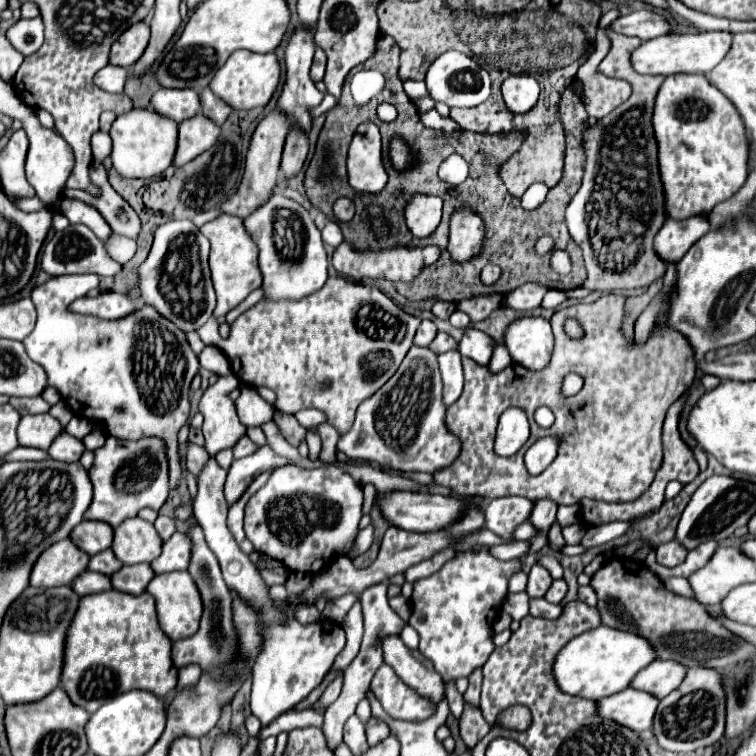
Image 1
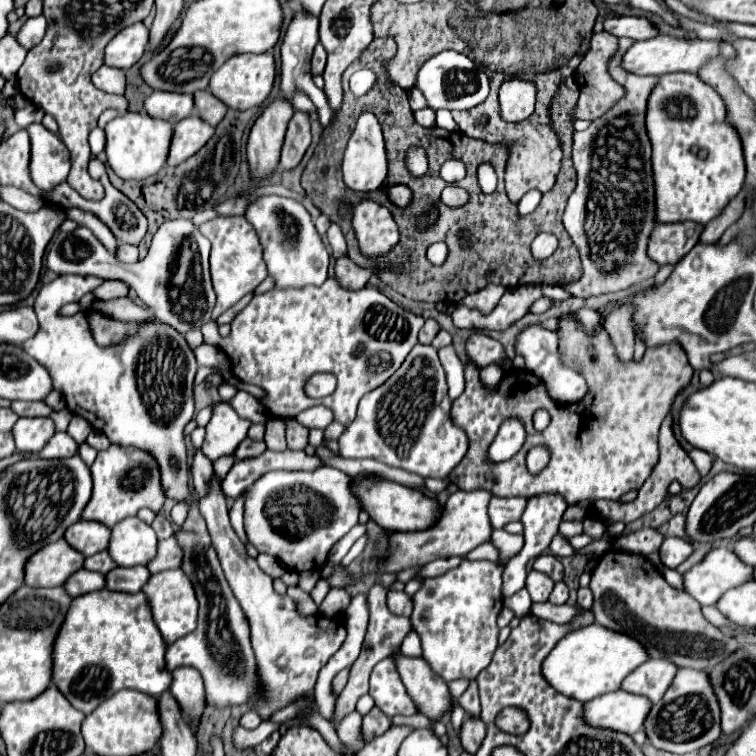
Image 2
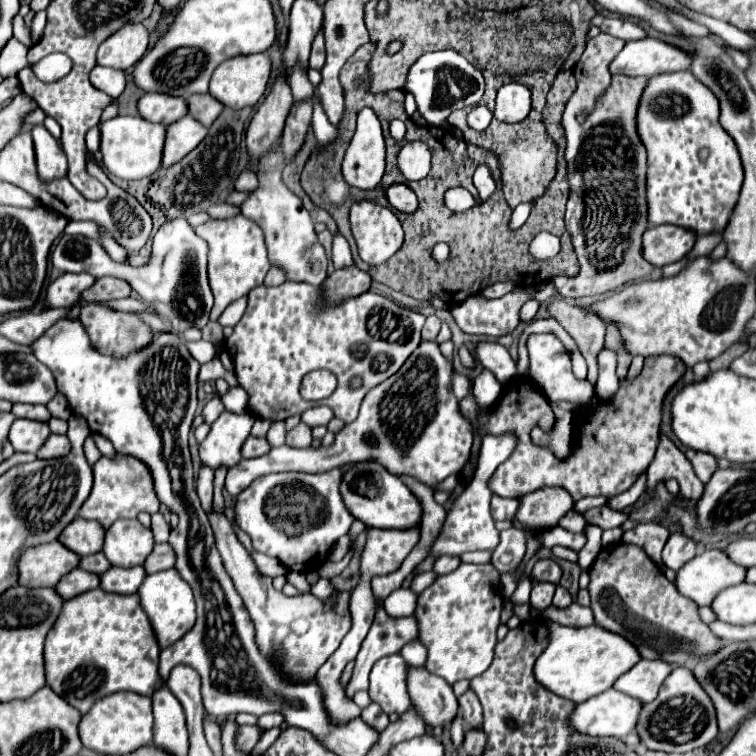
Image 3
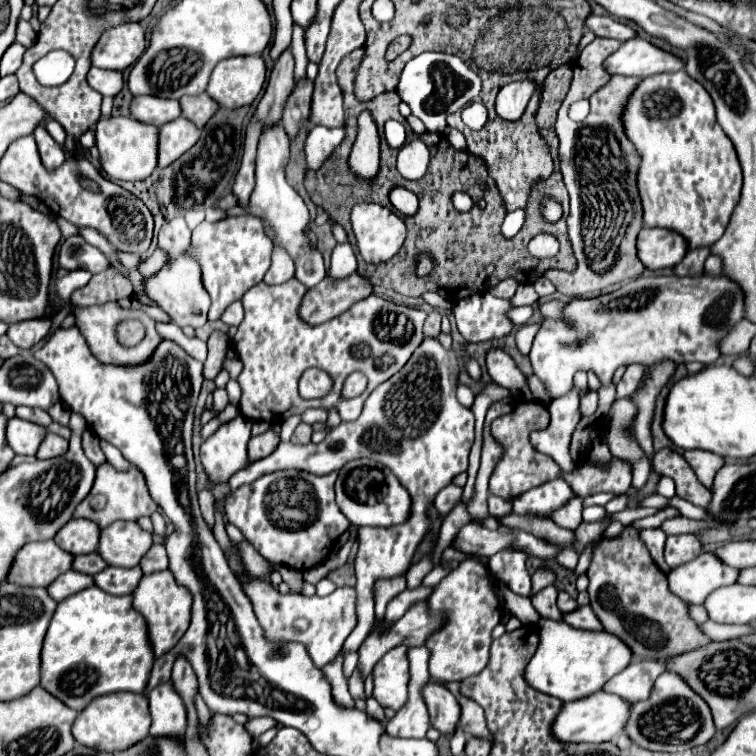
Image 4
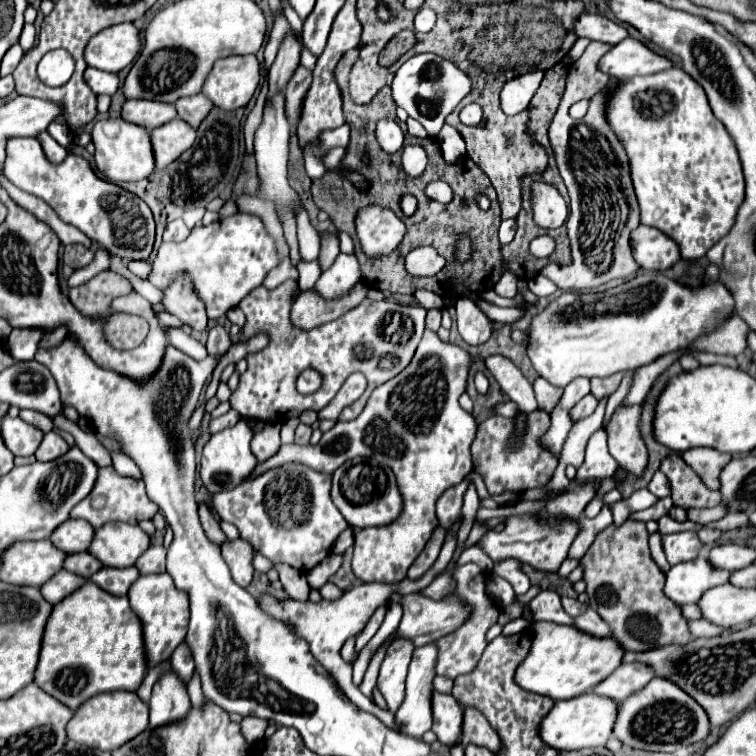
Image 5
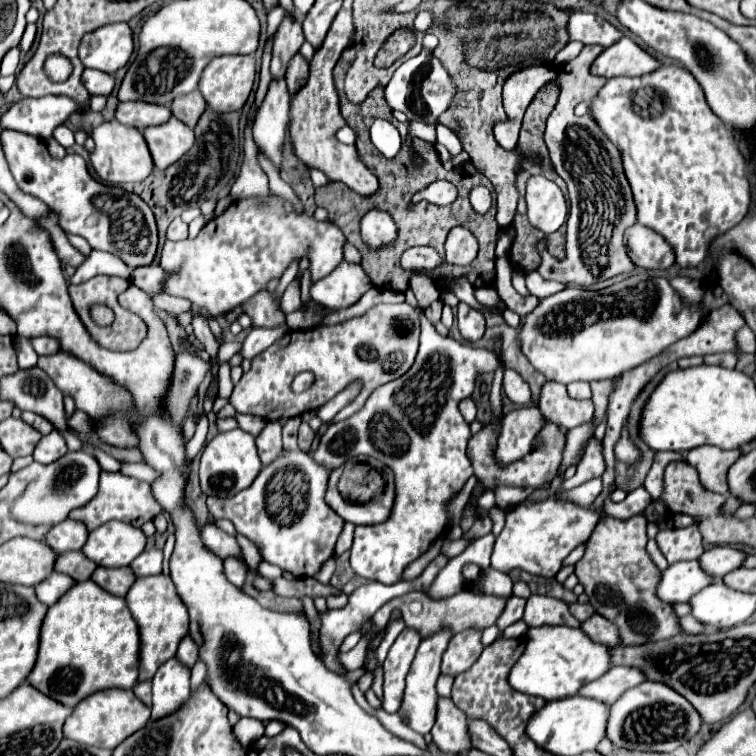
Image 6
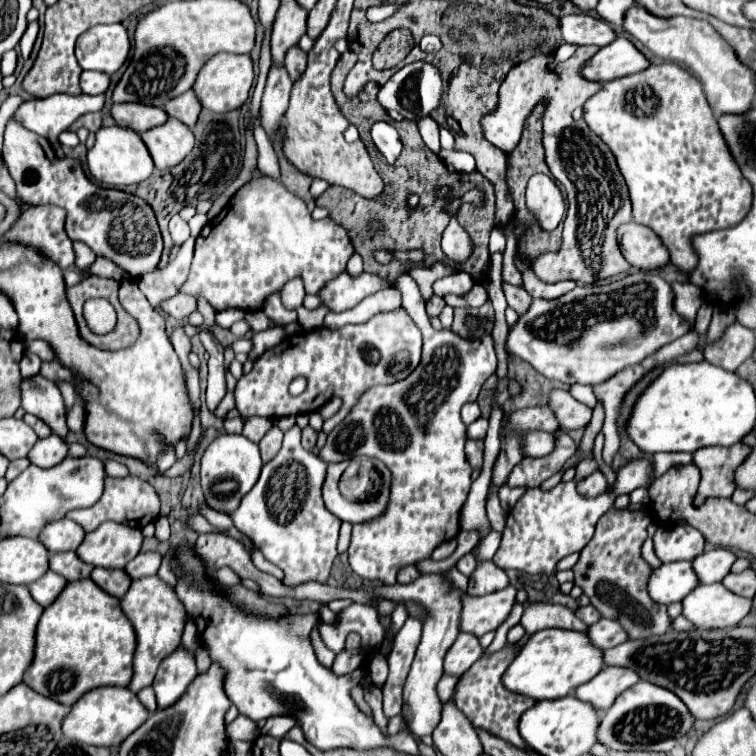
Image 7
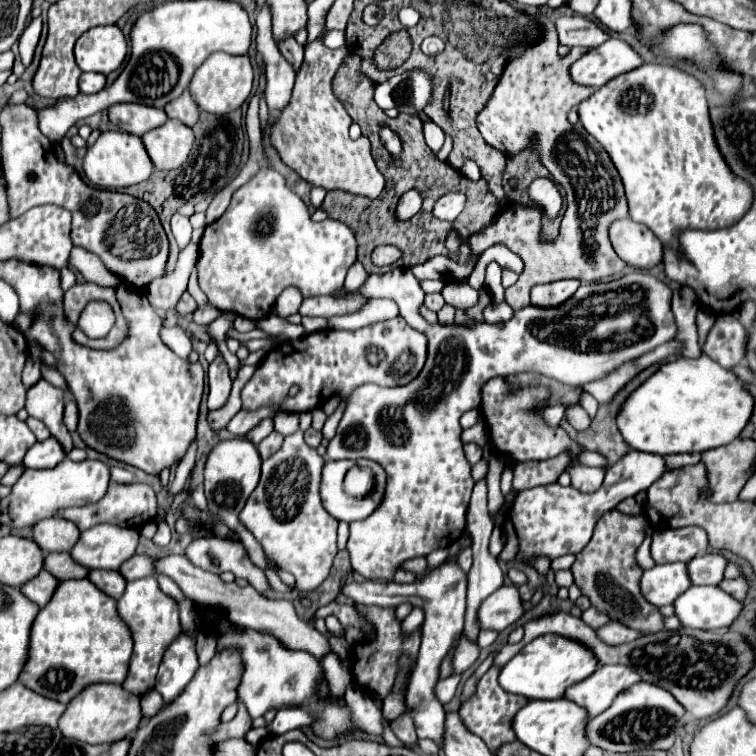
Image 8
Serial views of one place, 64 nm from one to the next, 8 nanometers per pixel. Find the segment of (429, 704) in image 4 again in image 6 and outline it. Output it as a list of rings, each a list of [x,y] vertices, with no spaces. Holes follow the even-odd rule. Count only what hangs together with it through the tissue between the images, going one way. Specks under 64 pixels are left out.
[[[438,698],[432,738],[438,748],[448,754],[466,754],[472,748],[468,738],[468,718],[456,708],[452,698]]]

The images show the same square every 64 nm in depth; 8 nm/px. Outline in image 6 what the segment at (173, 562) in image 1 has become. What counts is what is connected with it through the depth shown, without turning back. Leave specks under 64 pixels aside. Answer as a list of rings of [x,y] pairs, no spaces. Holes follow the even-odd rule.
[[[152,548],[152,550],[146,550],[142,552],[132,564],[130,568],[134,570],[136,576],[152,576],[152,574],[160,574],[162,572],[162,550],[158,548]]]

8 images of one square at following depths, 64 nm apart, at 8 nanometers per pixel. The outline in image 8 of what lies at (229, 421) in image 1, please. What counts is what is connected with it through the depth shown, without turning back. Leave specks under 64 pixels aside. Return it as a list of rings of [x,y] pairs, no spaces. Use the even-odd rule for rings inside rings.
[[[246,438],[220,440],[210,450],[210,454],[206,458],[204,492],[206,492],[206,498],[208,498],[208,508],[212,512],[216,512],[220,516],[220,520],[240,536],[240,542],[246,546],[246,552],[248,552],[252,564],[256,564],[258,568],[266,570],[266,568],[270,568],[270,564],[268,564],[268,560],[264,556],[264,550],[260,548],[260,544],[256,544],[256,538],[246,528],[240,528],[240,522],[238,522],[240,508],[244,508],[246,498],[252,494],[252,490],[256,488],[256,484],[260,480],[260,464],[262,464],[260,454],[258,454],[256,446],[250,440],[246,440]]]

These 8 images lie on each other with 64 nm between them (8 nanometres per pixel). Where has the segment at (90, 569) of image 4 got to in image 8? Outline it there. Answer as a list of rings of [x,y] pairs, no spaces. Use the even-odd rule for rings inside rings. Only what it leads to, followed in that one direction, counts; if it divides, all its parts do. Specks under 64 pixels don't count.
[[[52,552],[46,554],[44,558],[44,568],[58,576],[60,580],[70,580],[70,578],[86,578],[88,576],[88,568],[80,566],[68,552]]]

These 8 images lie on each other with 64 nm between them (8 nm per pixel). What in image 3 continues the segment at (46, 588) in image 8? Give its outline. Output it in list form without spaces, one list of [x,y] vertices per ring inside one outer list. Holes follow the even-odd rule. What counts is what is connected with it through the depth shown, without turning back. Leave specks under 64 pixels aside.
[[[76,568],[68,576],[64,576],[64,580],[60,580],[60,584],[56,584],[56,590],[60,592],[60,596],[70,600],[72,596],[94,590],[98,586],[100,586],[100,576],[96,576],[92,572],[84,572],[82,568]]]

